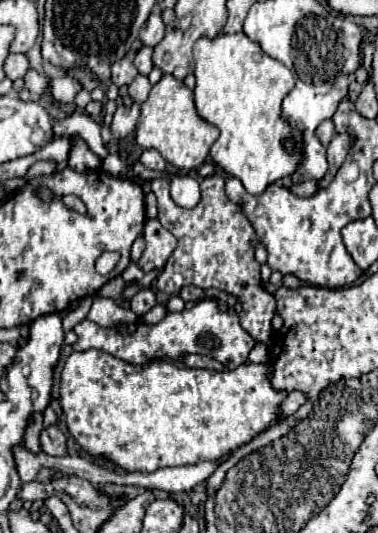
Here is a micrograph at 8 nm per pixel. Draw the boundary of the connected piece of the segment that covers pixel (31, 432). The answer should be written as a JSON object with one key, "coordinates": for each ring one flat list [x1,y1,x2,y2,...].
{"coordinates":[[35,415,33,421,31,421,31,425,25,431,25,447,29,451,33,451,35,455,37,455,37,451,41,451,41,445,39,445,39,435,41,435,41,429,43,429,41,421,43,421,43,417]]}

